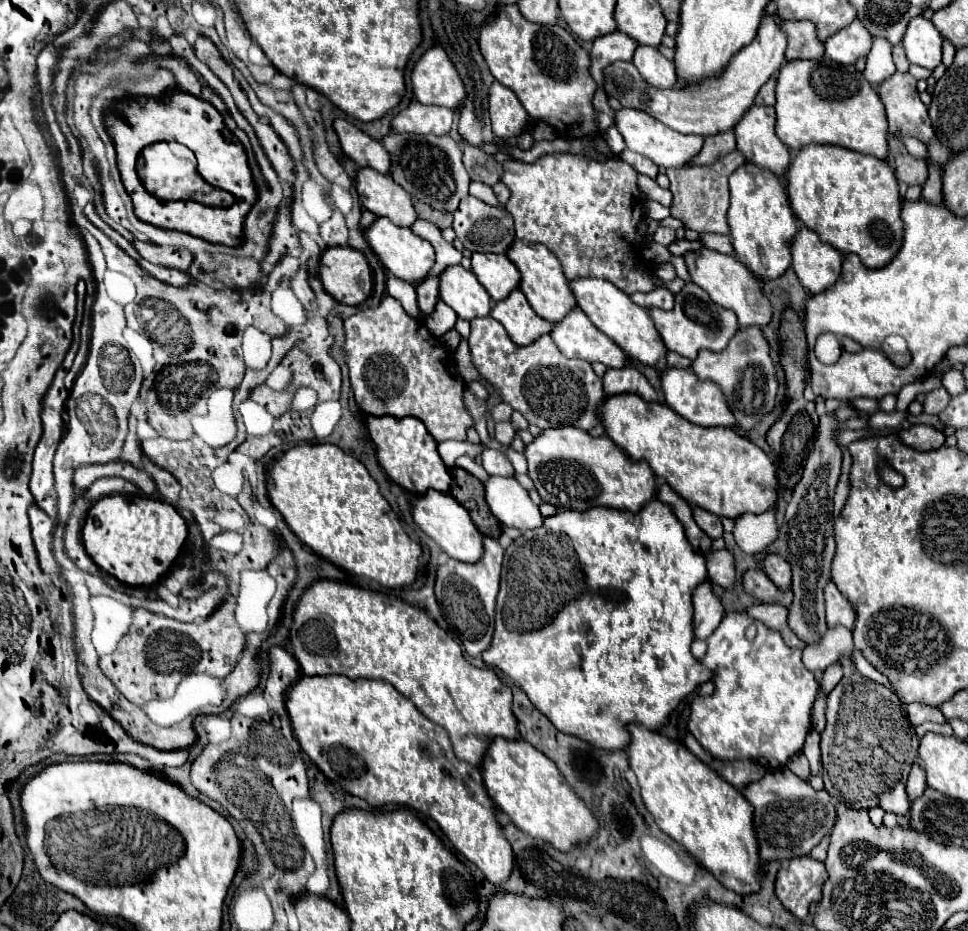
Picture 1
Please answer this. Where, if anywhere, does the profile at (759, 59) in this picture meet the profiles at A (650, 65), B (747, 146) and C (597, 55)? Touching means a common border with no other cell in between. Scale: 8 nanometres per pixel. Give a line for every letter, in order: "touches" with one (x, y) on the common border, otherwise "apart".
A: touches (648, 82)
B: touches (742, 115)
C: touches (611, 64)

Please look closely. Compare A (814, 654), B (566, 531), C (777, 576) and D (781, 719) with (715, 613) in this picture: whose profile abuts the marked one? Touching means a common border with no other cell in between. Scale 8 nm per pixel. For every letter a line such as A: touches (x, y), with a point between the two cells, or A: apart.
A: apart
B: touches (692, 606)
C: apart
D: touches (716, 628)

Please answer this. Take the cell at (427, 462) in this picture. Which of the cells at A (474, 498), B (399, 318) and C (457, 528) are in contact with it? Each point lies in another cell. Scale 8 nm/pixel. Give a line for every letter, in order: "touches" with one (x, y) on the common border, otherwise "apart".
A: touches (451, 479)
B: touches (405, 416)
C: touches (434, 489)

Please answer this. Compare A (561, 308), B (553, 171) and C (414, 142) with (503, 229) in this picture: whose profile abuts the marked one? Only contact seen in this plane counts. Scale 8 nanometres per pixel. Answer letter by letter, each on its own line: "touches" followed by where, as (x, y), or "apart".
A: touches (509, 245)
B: touches (513, 221)
C: touches (460, 202)

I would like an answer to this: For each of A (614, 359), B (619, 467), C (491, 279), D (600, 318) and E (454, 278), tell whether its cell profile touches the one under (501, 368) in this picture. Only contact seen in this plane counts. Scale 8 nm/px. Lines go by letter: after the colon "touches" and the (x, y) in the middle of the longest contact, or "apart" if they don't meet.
A: touches (564, 354)
B: touches (566, 426)
C: apart
D: apart
E: touches (479, 316)

